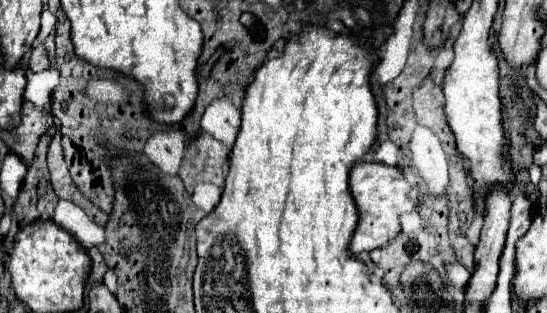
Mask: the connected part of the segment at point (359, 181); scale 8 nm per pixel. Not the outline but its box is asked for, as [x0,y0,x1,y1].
[349,163,417,255]

